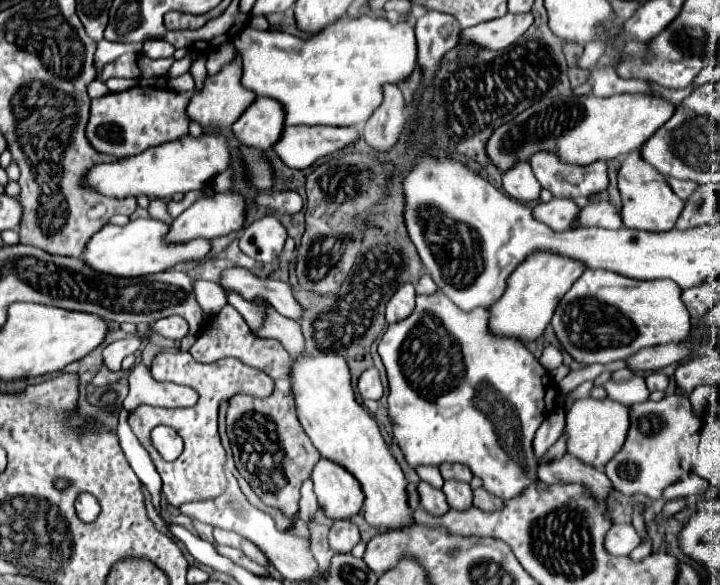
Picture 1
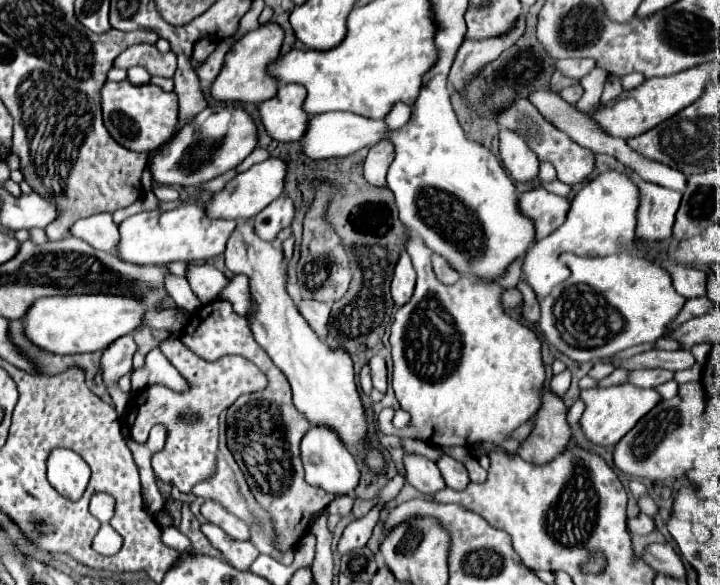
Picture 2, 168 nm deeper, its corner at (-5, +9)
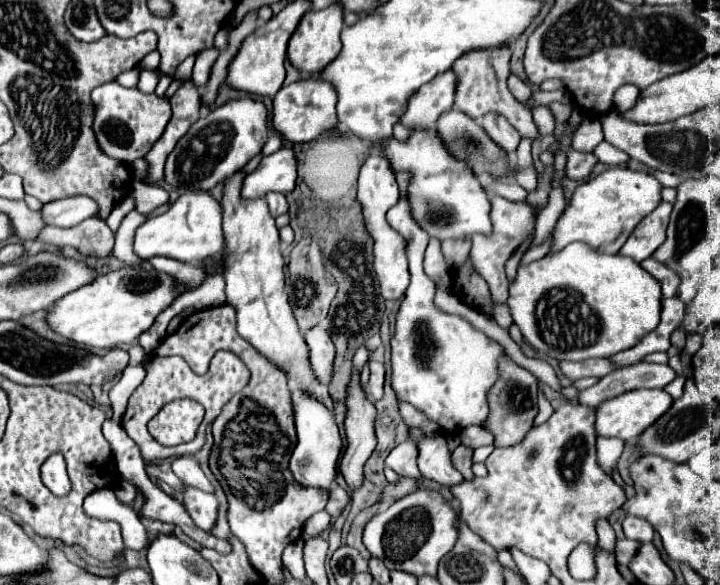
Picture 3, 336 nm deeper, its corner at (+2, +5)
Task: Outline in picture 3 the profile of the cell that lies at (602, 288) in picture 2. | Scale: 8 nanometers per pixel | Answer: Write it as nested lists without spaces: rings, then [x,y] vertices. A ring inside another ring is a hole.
[[[573,242],[553,256],[519,266],[517,276],[509,286],[507,304],[511,308],[513,322],[521,328],[523,336],[537,352],[555,360],[581,362],[587,358],[611,358],[613,354],[639,344],[643,336],[657,328],[661,300],[661,284],[647,270],[643,270],[639,262],[621,254],[601,254],[589,250],[581,242]]]

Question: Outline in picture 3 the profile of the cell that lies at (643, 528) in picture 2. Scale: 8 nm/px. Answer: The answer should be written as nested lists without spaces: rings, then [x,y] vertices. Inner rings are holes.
[[[627,516],[625,522],[623,522],[623,530],[625,530],[625,536],[629,540],[637,540],[637,542],[651,542],[653,540],[653,526],[649,522],[645,522],[643,518],[637,518],[637,516]]]

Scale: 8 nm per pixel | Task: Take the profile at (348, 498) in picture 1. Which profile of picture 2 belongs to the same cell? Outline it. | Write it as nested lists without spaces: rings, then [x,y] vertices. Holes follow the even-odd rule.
[[[310,426],[310,430],[304,434],[300,442],[300,452],[302,452],[302,464],[308,484],[332,492],[336,496],[350,494],[358,486],[360,468],[356,464],[356,458],[346,450],[344,442],[328,426]]]

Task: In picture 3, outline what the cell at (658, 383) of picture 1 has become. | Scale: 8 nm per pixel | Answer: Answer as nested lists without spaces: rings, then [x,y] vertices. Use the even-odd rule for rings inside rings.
[[[637,362],[633,366],[625,366],[615,370],[613,374],[601,378],[595,386],[583,390],[579,394],[579,404],[595,408],[603,400],[615,398],[621,392],[637,390],[637,388],[665,388],[675,378],[675,372],[669,364],[649,364]]]

